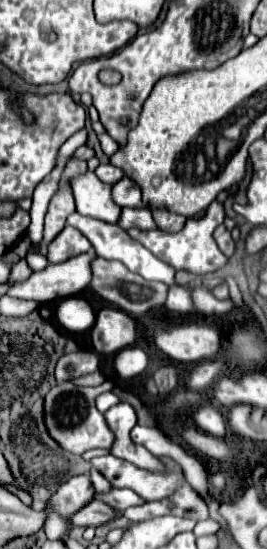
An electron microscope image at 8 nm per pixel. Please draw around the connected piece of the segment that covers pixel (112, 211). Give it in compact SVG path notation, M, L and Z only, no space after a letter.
M86 172L72 180L72 192L76 198L76 210L82 216L106 220L116 224L122 208L112 200L112 186L98 180L94 172Z

